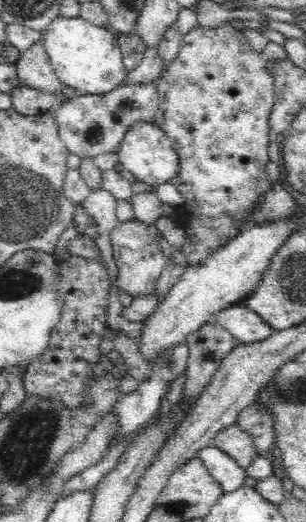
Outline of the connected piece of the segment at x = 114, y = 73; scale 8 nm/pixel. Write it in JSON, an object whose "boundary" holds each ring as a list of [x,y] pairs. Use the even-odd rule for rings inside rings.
{"boundary":[[[77,17],[54,19],[43,32],[48,61],[63,84],[84,95],[104,95],[121,87],[127,79],[116,34],[109,27],[98,27]]]}

